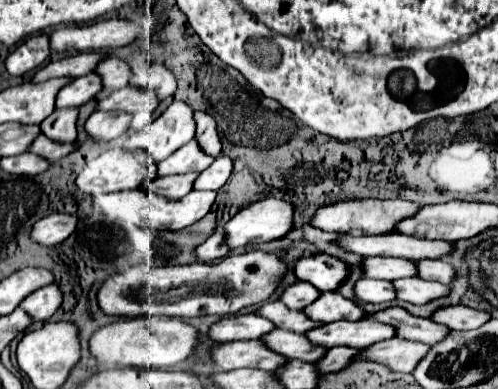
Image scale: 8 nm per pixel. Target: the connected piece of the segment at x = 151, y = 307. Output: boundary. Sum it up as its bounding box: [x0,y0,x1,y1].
[99,251,287,317]

